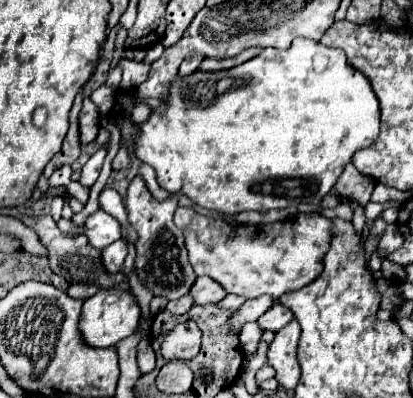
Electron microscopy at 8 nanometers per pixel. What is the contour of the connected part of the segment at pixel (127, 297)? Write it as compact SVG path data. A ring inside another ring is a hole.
M100 290L96 296L88 298L80 312L80 338L92 348L110 348L120 340L132 336L140 322L140 308L134 302L130 292L118 292L118 298L112 302L112 290Z

